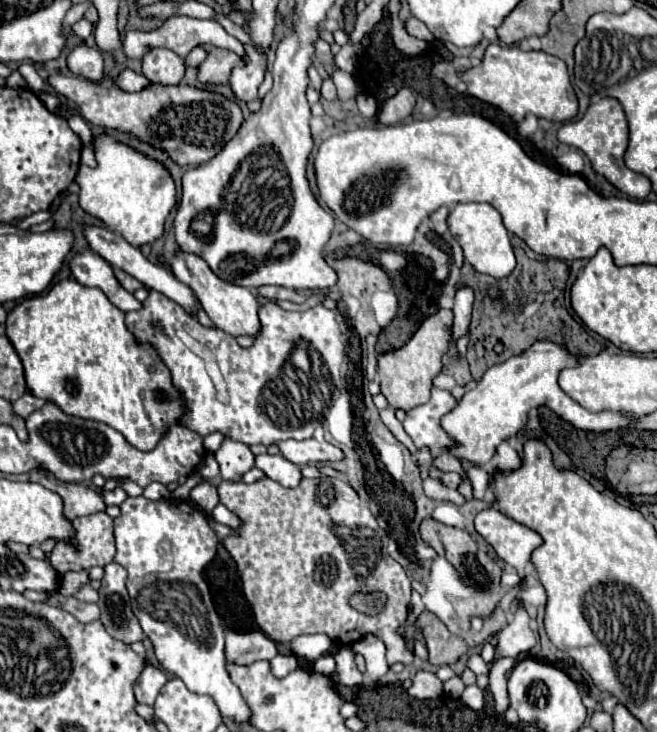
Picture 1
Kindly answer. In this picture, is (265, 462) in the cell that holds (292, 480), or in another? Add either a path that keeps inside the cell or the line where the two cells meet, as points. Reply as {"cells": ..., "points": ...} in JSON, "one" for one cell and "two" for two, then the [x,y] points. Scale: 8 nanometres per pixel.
{"cells":"one","points":[[271,472]]}

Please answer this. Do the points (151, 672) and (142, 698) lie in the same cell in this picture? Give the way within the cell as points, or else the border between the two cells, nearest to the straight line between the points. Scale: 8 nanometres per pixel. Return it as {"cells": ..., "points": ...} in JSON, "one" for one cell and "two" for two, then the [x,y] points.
{"cells":"one","points":[[143,698]]}

